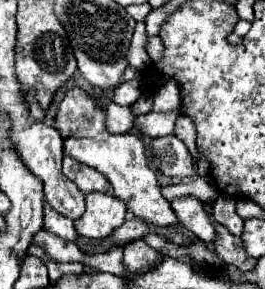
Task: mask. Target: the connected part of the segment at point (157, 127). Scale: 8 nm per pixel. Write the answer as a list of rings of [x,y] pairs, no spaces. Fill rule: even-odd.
[[[180,109],[176,111],[170,111],[170,113],[156,113],[156,111],[150,111],[146,115],[140,115],[140,119],[136,121],[136,129],[144,135],[150,135],[150,137],[162,137],[162,135],[168,135],[168,133],[174,133],[174,127],[176,127],[176,119],[180,117]]]

